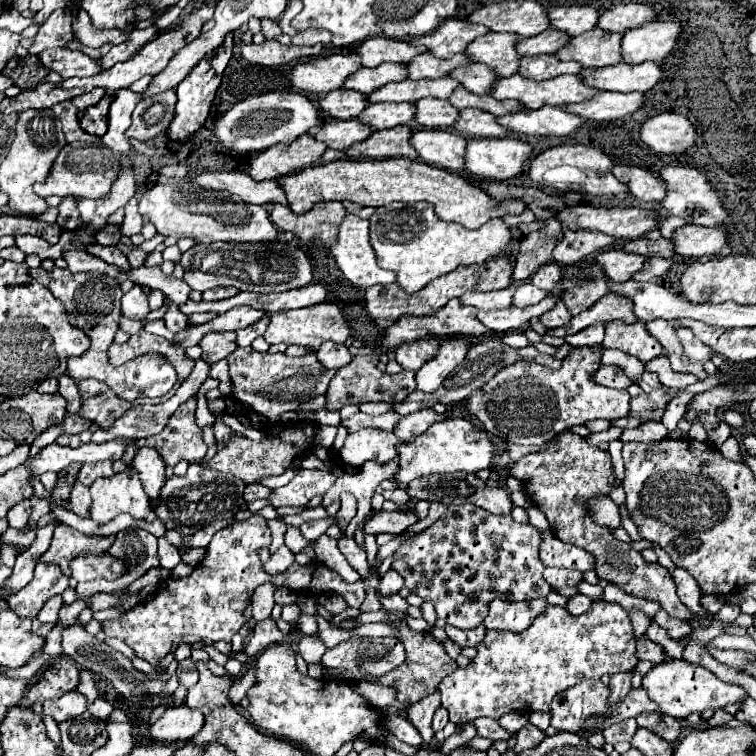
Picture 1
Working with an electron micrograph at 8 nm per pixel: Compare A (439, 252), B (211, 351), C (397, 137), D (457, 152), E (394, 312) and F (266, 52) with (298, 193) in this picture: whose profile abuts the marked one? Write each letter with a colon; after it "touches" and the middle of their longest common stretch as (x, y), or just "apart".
A: touches (437, 215)
B: apart
C: touches (382, 158)
D: touches (438, 166)
E: apart
F: apart

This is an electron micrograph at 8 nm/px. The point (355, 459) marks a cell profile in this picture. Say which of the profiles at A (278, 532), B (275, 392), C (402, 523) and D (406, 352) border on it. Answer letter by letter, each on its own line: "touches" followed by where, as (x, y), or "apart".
A: apart
B: apart
C: apart
D: apart

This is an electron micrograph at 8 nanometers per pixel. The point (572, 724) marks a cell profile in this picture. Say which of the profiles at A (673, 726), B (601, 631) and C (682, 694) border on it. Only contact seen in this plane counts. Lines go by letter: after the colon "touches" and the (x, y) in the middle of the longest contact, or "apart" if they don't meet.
A: touches (647, 712)
B: touches (568, 688)
C: touches (651, 699)

